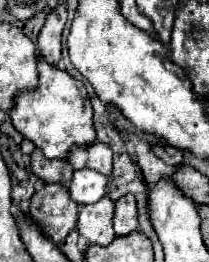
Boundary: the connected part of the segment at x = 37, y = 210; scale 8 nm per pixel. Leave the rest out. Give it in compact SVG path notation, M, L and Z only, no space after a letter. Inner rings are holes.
M46 184L30 200L30 216L40 222L54 244L60 244L76 226L78 204L62 184Z

